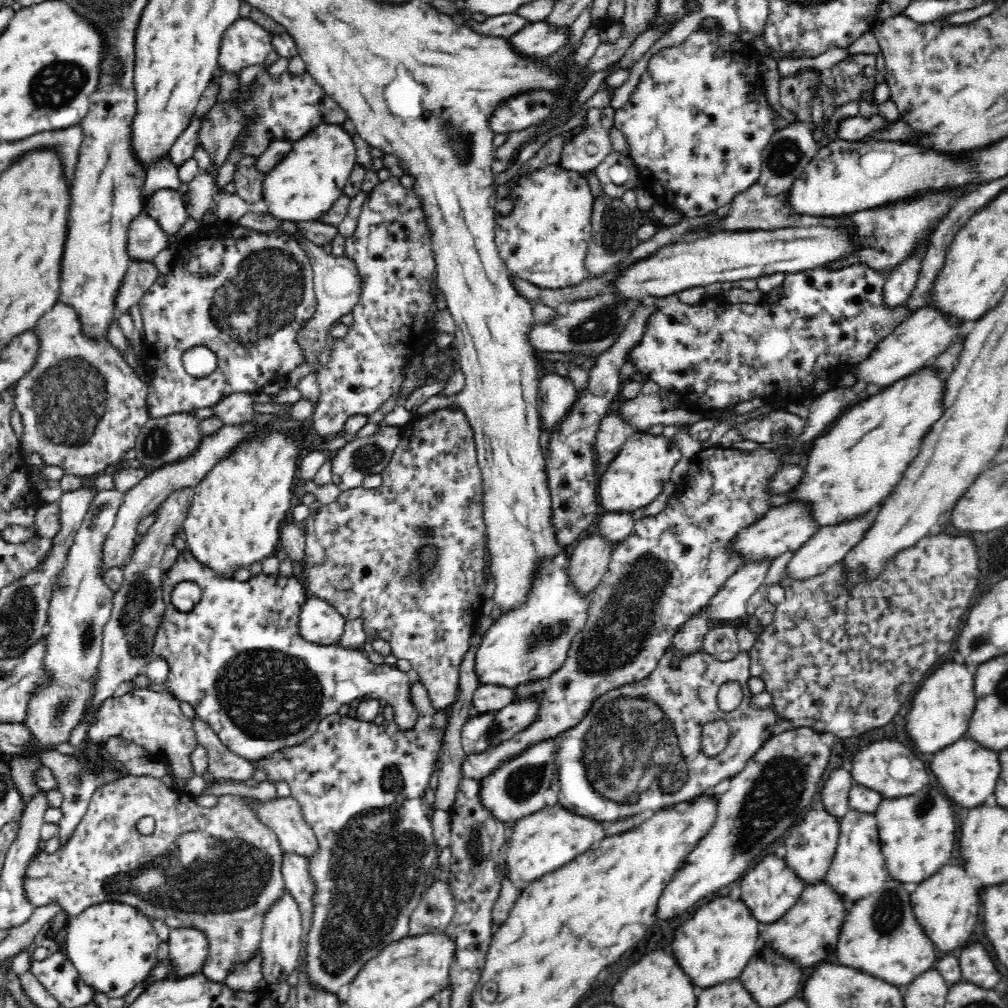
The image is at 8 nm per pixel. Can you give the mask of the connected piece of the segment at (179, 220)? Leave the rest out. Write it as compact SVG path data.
M158 188L143 200L143 214L150 216L167 235L176 235L184 226L188 213L182 200L183 194L170 188Z

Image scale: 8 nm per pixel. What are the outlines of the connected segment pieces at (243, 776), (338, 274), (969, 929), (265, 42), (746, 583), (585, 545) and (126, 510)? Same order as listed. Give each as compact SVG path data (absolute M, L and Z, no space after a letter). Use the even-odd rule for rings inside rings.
M197 713L192 716L191 720L198 744L206 749L205 774L211 782L215 778L225 782L243 782L252 778L256 767L251 760L234 754L228 746L224 746L214 729L200 720Z
M289 220L283 222L282 230L294 237L304 254L309 258L313 268L313 287L317 298L317 311L298 336L298 341L305 347L308 363L313 366L318 360L318 356L325 350L327 339L331 338L328 334L329 327L344 314L350 314L356 304L360 302L362 279L358 274L356 263L345 253L339 257L327 254L322 246L310 242L307 236L303 236L301 232L298 233L296 223Z
M942 866L934 876L924 880L918 890L912 894L912 904L920 904L914 908L914 914L918 920L922 920L922 928L926 928L926 934L938 950L950 952L954 948L964 946L970 936L976 930L976 924L980 922L982 902L980 894L984 892L982 886L974 886L972 878L966 874L964 866ZM950 900L968 900L968 902L950 902Z
M238 18L221 40L217 64L228 72L240 73L244 68L261 64L274 50L274 34L250 18Z
M771 556L748 560L730 576L724 588L710 599L708 605L712 605L712 620L730 620L735 623L735 620L747 614L748 599L766 580L768 568L773 560Z
M594 533L581 540L570 554L566 566L566 582L575 594L590 595L600 584L613 547L608 540Z
M244 423L241 425L223 426L216 433L204 436L200 446L186 459L164 465L159 469L150 470L150 474L146 475L138 484L130 488L123 494L123 502L116 513L114 526L110 529L104 546L104 573L114 566L123 566L135 548L134 540L136 540L137 526L139 522L146 516L150 516L160 509L166 498L179 489L186 487L194 487L199 483L206 472L210 472L210 468L214 468L214 464L218 460L222 460L222 456L226 456L226 452L230 452L238 442L244 437L250 437L255 432L252 423Z

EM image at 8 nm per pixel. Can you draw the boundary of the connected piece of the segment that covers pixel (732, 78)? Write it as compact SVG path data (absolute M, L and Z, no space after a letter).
M721 26L709 29L696 29L681 44L668 46L656 52L649 60L646 71L630 94L629 100L622 108L615 110L613 127L622 131L628 143L628 156L636 165L639 185L647 188L659 201L673 205L683 212L684 216L704 216L710 212L726 209L736 195L749 190L757 182L761 173L762 154L770 137L778 130L776 124L779 117L785 118L789 124L798 120L796 114L786 110L779 101L779 70L773 57L757 53L747 46L742 37L724 31Z

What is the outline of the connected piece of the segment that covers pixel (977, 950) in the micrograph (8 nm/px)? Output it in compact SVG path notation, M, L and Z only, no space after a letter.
M980 942L960 952L960 968L965 981L981 985L984 989L994 989L994 984L1000 982L1000 972L996 970L994 958Z

